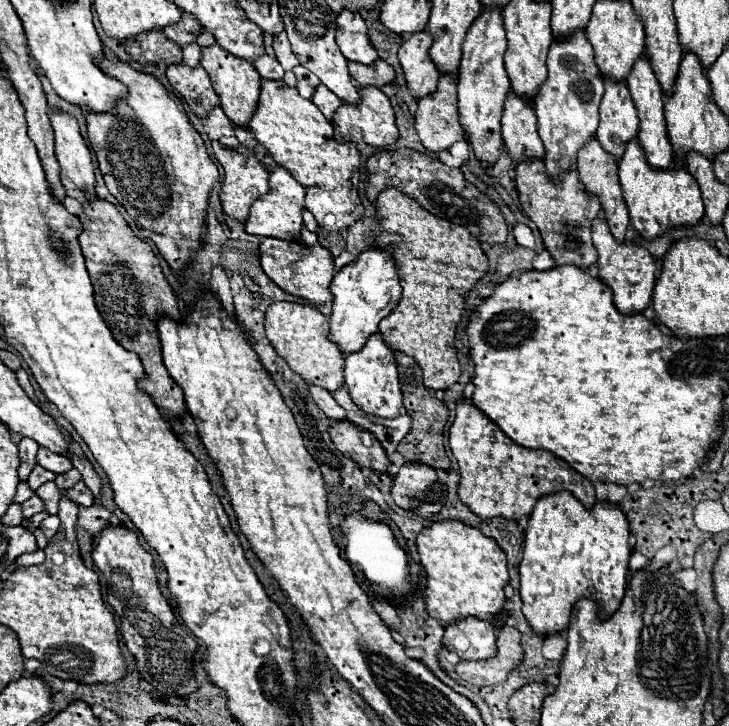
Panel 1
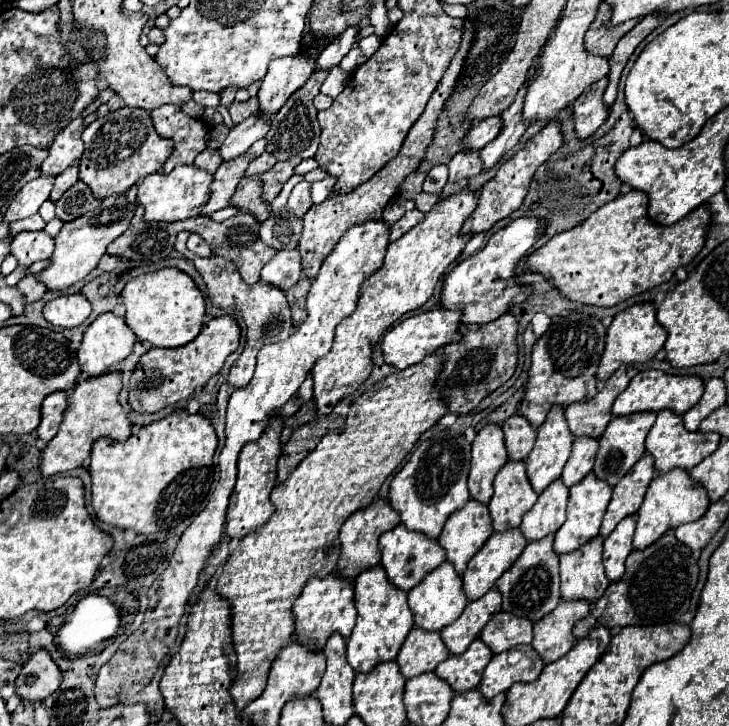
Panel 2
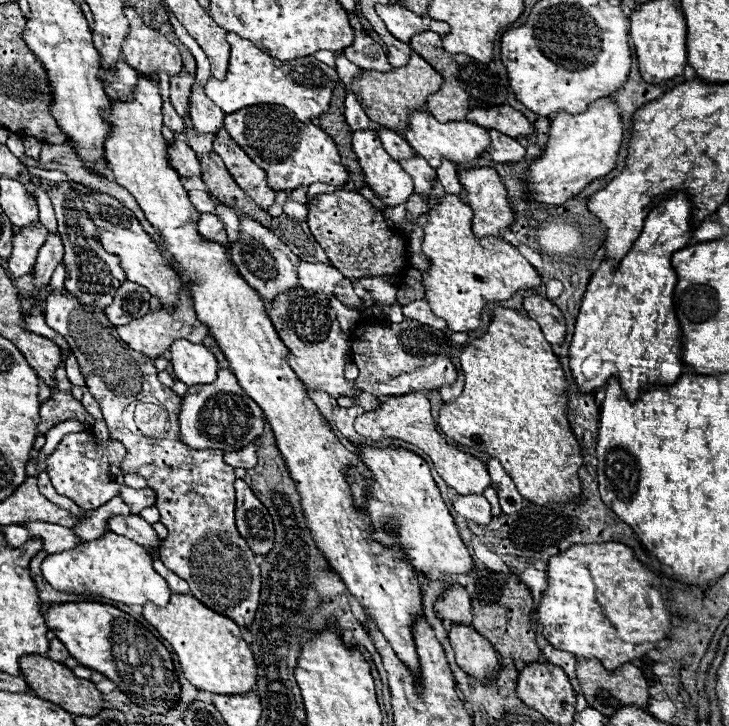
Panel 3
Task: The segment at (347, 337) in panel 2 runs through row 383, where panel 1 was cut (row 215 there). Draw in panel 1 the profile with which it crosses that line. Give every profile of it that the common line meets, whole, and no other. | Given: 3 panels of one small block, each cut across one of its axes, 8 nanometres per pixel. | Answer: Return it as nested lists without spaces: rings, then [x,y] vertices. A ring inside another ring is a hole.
[[[262,80],[258,110],[250,120],[250,130],[266,152],[282,168],[288,168],[290,174],[306,188],[306,208],[314,214],[320,228],[336,234],[342,228],[350,228],[364,216],[358,188],[352,184],[352,174],[356,168],[360,184],[360,152],[338,144],[334,140],[334,126],[330,120],[316,108],[316,104],[302,98],[298,90],[280,80]]]

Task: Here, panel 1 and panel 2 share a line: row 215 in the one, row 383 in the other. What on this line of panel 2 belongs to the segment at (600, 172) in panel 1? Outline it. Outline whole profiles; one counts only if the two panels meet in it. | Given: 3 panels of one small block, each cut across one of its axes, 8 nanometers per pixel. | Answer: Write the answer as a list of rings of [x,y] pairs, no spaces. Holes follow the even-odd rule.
[[[622,364],[606,382],[604,388],[586,402],[576,402],[566,408],[566,422],[574,436],[596,436],[600,438],[612,420],[612,404],[620,392],[626,390],[630,378]]]

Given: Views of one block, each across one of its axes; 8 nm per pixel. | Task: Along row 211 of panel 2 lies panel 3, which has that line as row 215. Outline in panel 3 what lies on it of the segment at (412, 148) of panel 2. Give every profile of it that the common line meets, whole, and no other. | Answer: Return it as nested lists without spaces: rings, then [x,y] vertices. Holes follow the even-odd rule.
[[[338,190],[332,194],[320,194],[314,204],[308,206],[308,226],[314,238],[324,246],[332,264],[344,272],[346,278],[362,276],[390,276],[398,280],[406,274],[408,240],[394,228],[388,228],[382,210],[374,208],[362,194]]]

